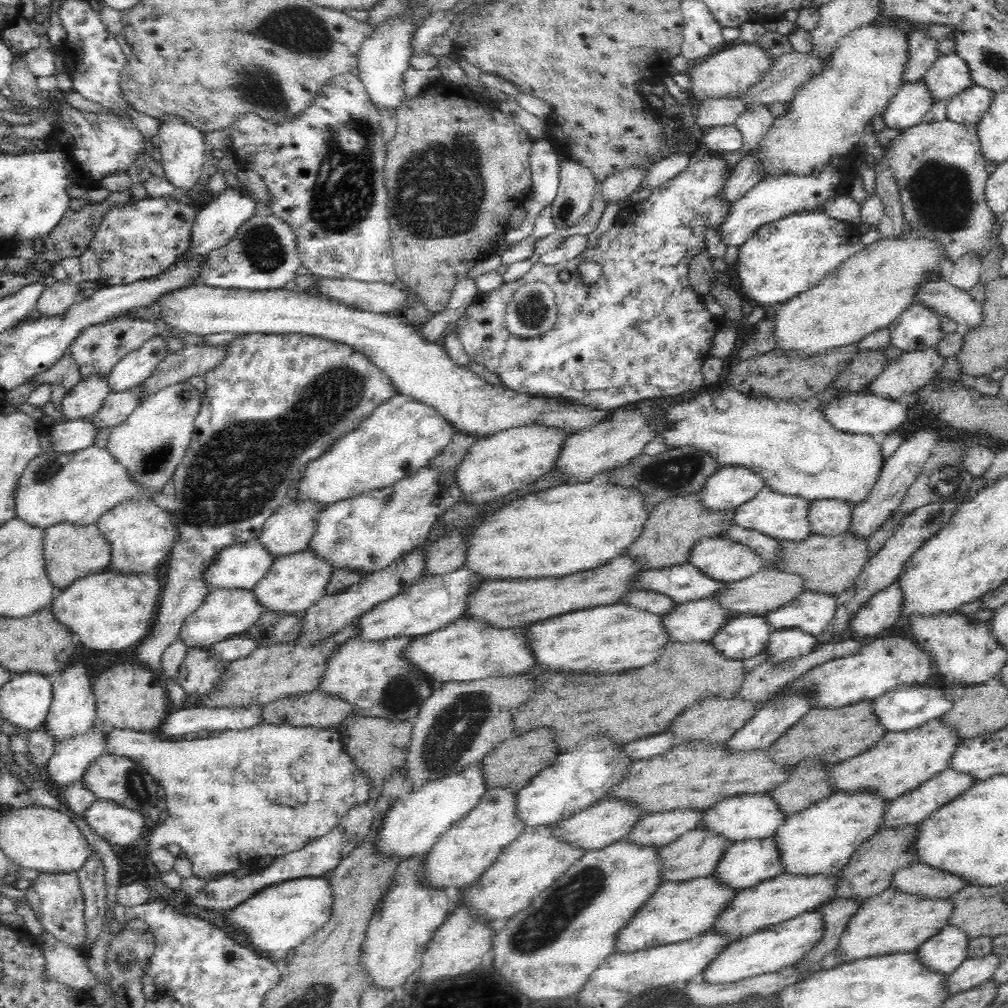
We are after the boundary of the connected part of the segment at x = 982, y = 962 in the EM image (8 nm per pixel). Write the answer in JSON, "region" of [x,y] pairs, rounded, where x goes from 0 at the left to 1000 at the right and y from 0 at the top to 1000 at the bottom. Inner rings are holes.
{"region":[[[984,943],[971,949],[959,949],[959,951],[940,968],[942,986],[966,980],[984,971],[994,951],[994,948],[990,948]]]}

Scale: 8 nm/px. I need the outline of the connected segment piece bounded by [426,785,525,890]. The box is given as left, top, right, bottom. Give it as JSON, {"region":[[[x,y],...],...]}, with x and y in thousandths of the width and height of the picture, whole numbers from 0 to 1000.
{"region":[[[500,779],[486,781],[476,796],[439,827],[424,846],[424,869],[429,878],[442,881],[473,877],[476,869],[495,850],[501,839],[519,826],[521,817],[512,807],[513,785]]]}

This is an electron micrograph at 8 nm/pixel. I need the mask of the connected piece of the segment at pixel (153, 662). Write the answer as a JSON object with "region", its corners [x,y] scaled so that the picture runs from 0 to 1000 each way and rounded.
{"region":[[[248,330],[239,332],[224,342],[228,346],[227,355],[220,361],[216,361],[212,367],[206,368],[203,372],[204,388],[200,397],[200,405],[194,413],[191,421],[191,429],[187,446],[183,454],[175,464],[172,475],[174,480],[174,502],[170,508],[174,522],[177,526],[176,537],[171,543],[169,550],[169,560],[167,563],[167,579],[160,586],[160,593],[157,601],[157,614],[153,622],[147,627],[139,641],[133,645],[135,656],[150,662],[152,666],[160,669],[159,652],[163,643],[169,639],[183,620],[183,617],[191,609],[191,607],[202,597],[202,594],[209,587],[209,581],[205,576],[205,568],[210,558],[213,558],[215,551],[224,543],[238,540],[250,535],[256,535],[260,530],[262,519],[274,508],[278,502],[281,502],[282,494],[287,480],[294,482],[302,472],[307,458],[317,454],[319,450],[325,448],[331,438],[346,429],[353,427],[353,424],[371,407],[378,399],[384,398],[393,392],[394,386],[390,382],[388,375],[378,368],[371,360],[358,350],[352,349],[342,341],[327,339],[322,335],[302,333],[300,331],[254,331]]]}

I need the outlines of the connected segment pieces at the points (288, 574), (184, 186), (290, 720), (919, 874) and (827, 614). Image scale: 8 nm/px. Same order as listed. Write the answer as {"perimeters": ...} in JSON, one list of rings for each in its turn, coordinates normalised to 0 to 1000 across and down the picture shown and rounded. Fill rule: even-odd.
{"perimeters":[[[[308,544],[295,547],[294,550],[278,551],[273,554],[263,573],[258,575],[251,585],[263,604],[294,609],[312,601],[316,593],[324,590],[323,585],[332,565],[324,555],[318,554]]],[[[163,113],[158,119],[158,128],[155,140],[159,147],[160,162],[167,180],[180,188],[190,188],[191,183],[196,179],[202,163],[204,151],[202,132],[190,124],[187,118],[175,113]]],[[[317,683],[266,696],[260,702],[262,716],[292,720],[331,722],[350,708],[347,697]]],[[[911,854],[901,861],[891,863],[885,879],[903,886],[913,886],[924,892],[941,891],[962,878],[962,872]]],[[[799,586],[770,606],[760,611],[767,625],[790,622],[816,632],[829,609],[829,590]]]]}

